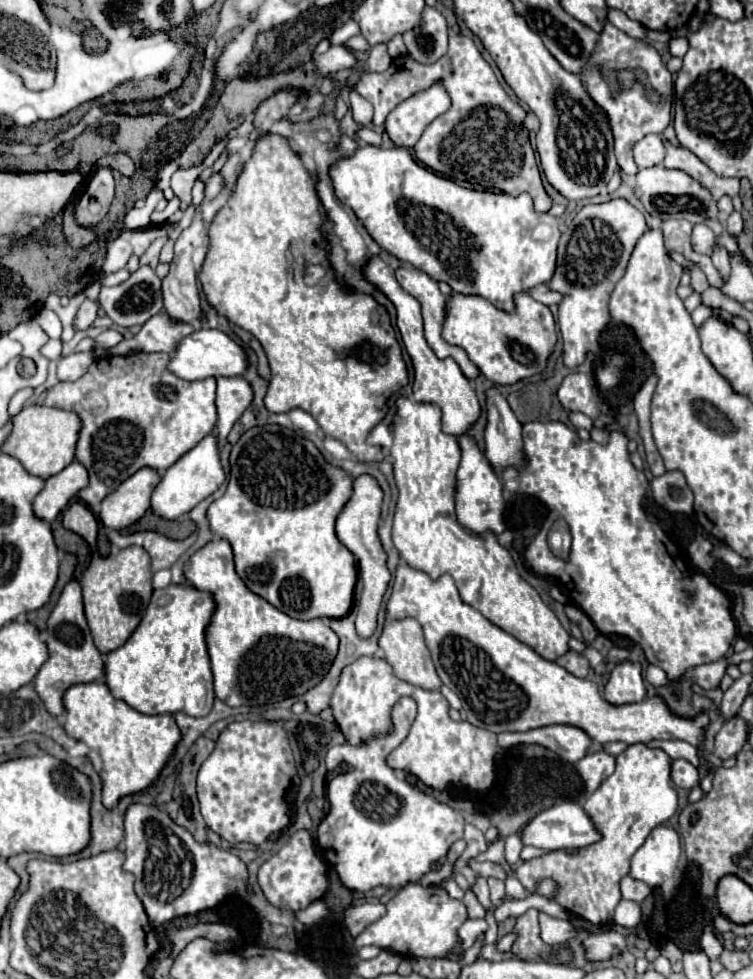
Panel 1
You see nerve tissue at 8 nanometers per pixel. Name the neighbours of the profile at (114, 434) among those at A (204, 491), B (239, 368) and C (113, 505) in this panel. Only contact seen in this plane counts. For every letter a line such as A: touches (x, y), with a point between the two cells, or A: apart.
A: touches (189, 450)
B: touches (181, 377)
C: touches (126, 479)

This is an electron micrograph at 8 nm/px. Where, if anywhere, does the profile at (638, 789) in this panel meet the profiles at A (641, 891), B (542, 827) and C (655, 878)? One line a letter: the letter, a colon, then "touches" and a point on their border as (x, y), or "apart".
A: touches (619, 885)
B: touches (593, 825)
C: touches (641, 845)

